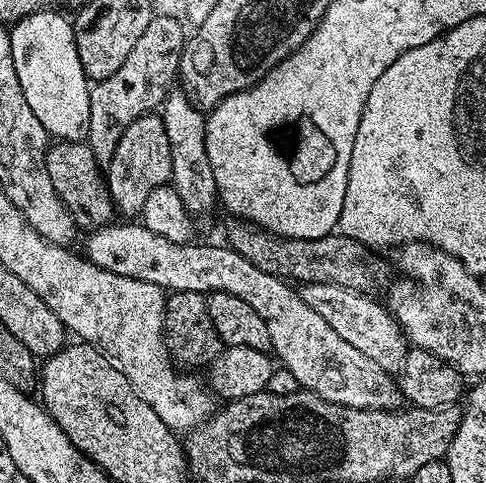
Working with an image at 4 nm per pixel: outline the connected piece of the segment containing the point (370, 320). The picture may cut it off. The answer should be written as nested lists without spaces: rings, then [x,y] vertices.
[[[304,283],[299,286],[298,292],[306,304],[314,307],[314,311],[318,311],[318,315],[322,315],[322,319],[326,319],[326,323],[330,323],[342,339],[346,339],[346,343],[351,343],[355,349],[362,351],[362,355],[374,359],[378,367],[389,371],[404,368],[410,342],[396,318],[381,302],[381,306],[376,302],[379,300],[375,296],[350,291],[350,287],[338,287],[334,283]]]

